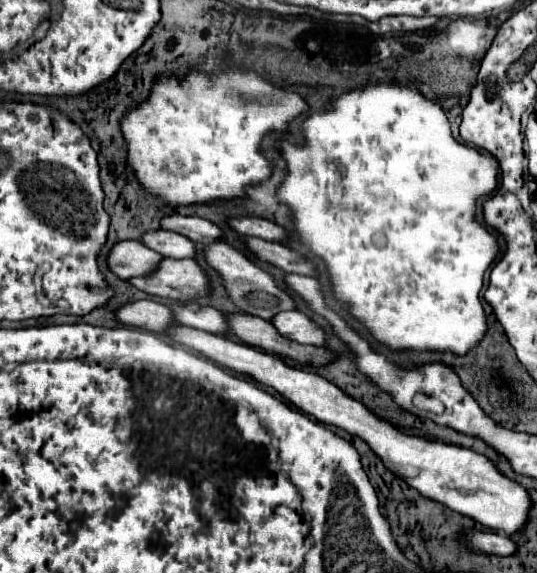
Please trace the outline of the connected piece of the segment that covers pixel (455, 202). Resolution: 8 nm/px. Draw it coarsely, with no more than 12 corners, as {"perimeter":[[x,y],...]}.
{"perimeter":[[416,90],[274,142],[294,235],[392,350],[466,354],[498,162]]}

